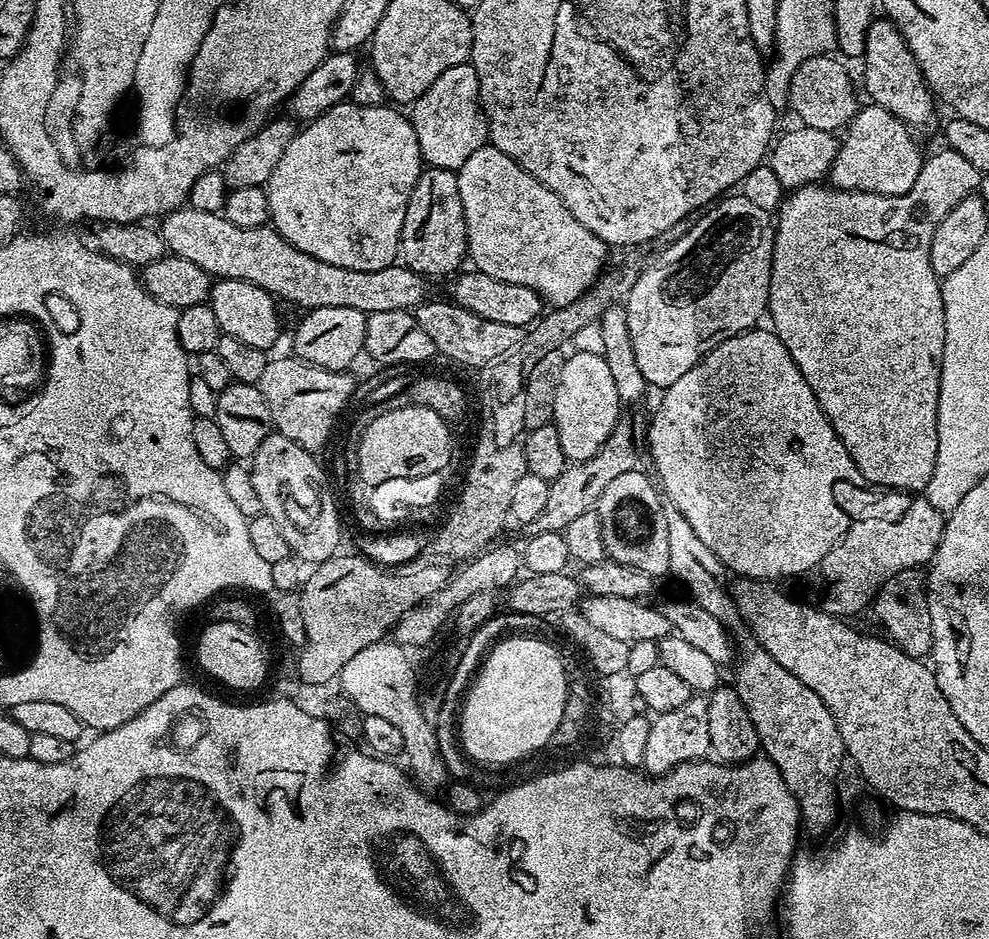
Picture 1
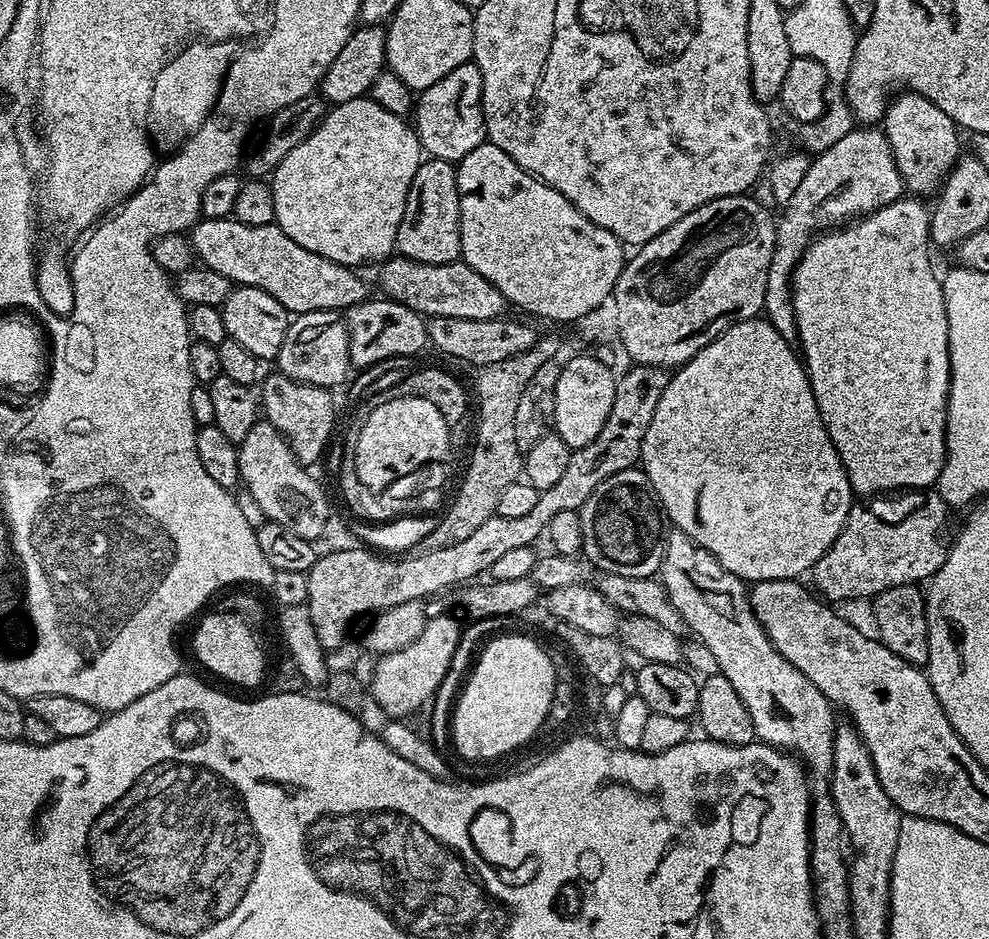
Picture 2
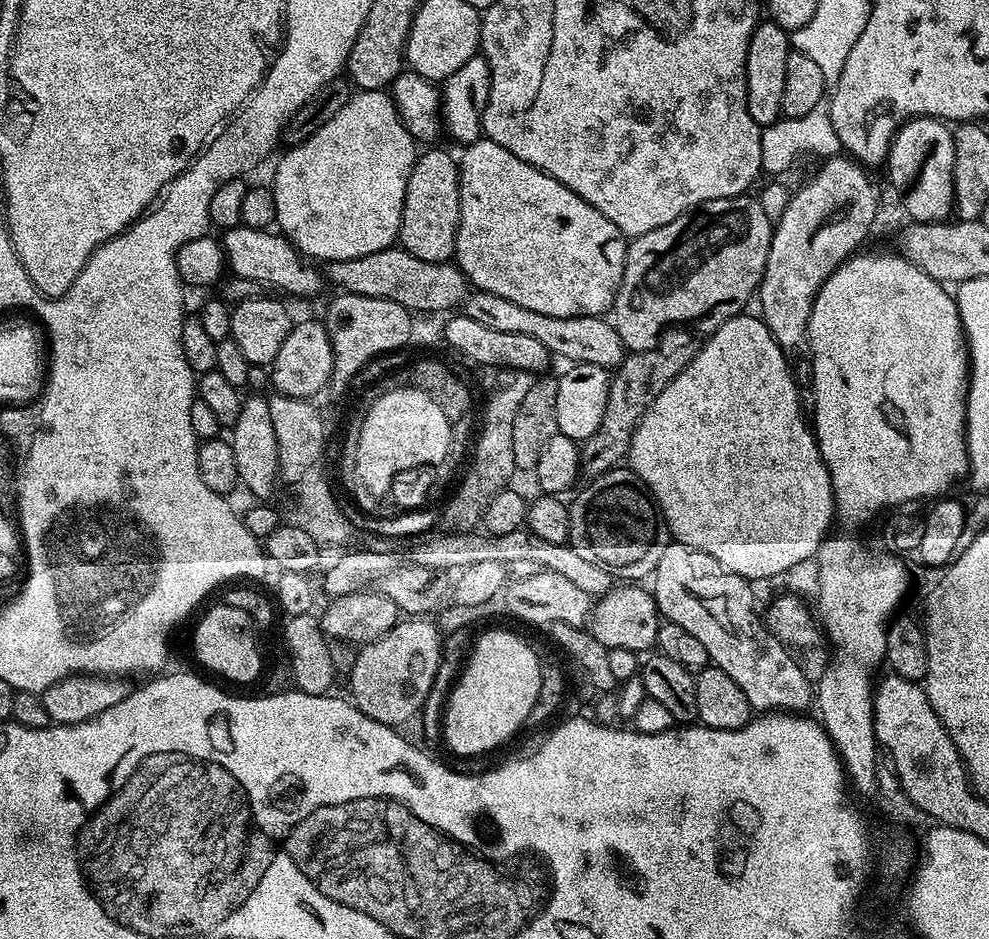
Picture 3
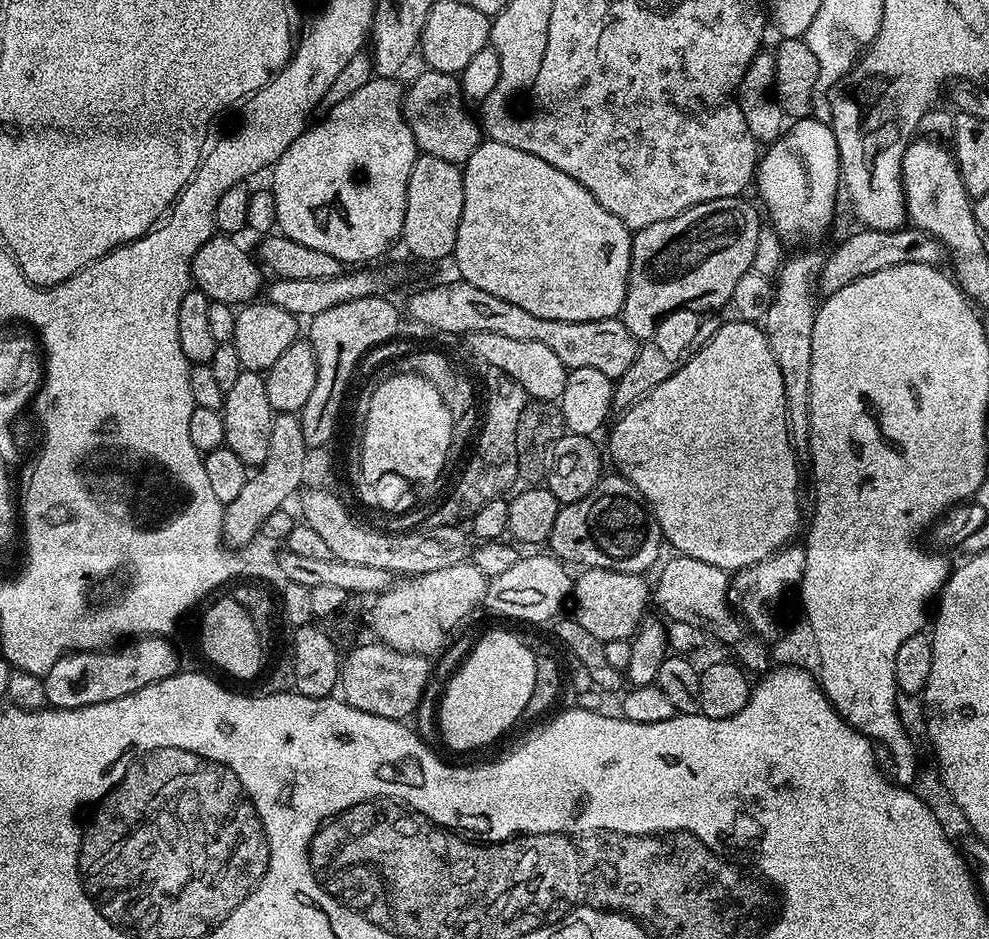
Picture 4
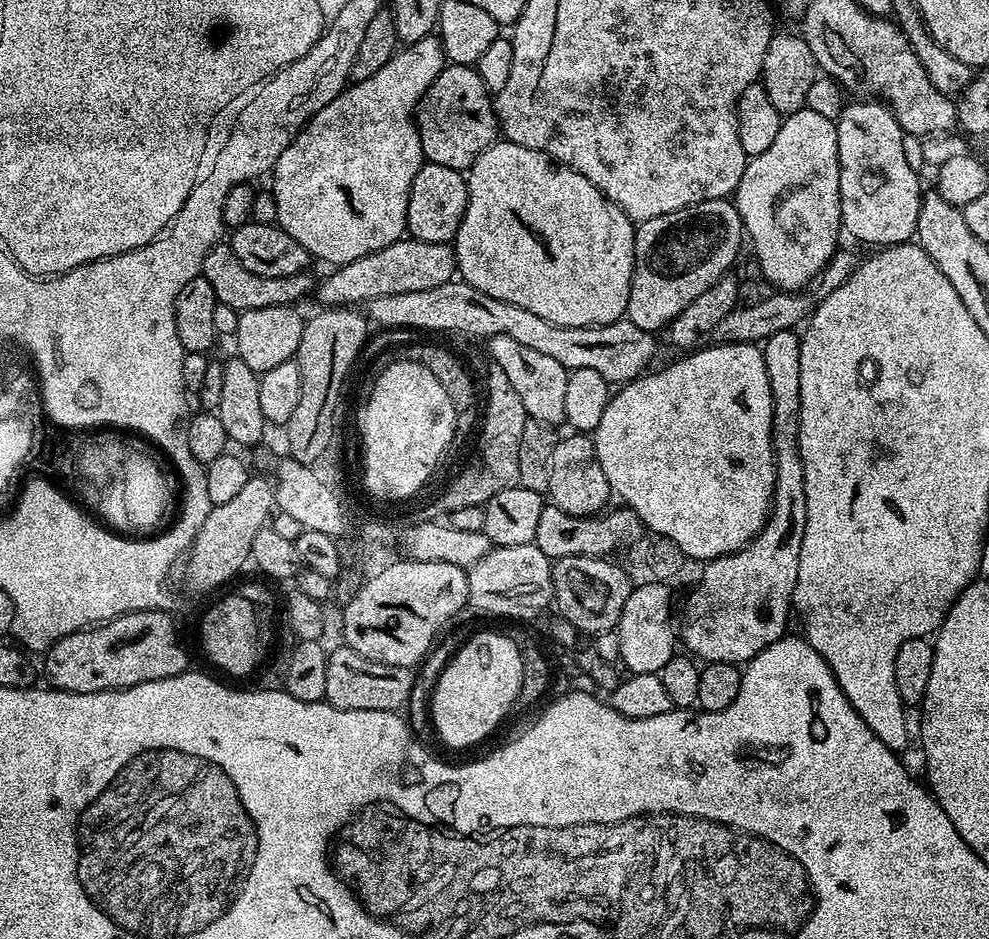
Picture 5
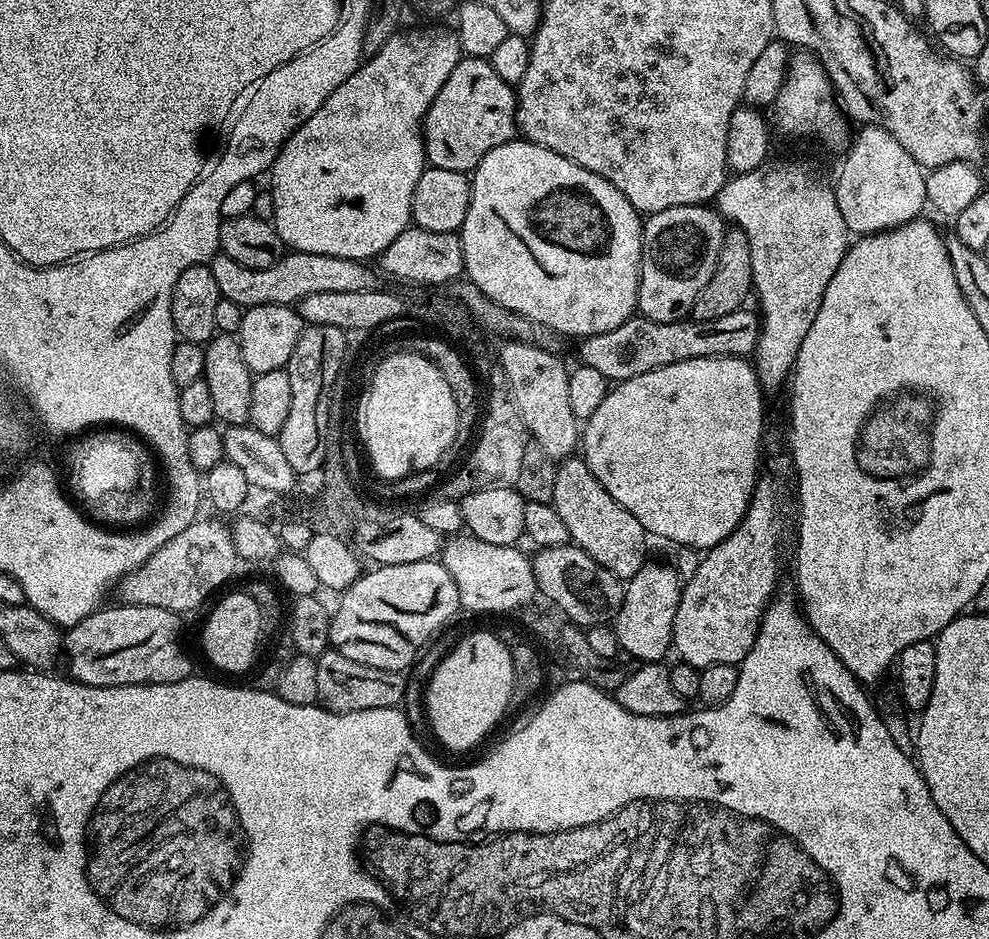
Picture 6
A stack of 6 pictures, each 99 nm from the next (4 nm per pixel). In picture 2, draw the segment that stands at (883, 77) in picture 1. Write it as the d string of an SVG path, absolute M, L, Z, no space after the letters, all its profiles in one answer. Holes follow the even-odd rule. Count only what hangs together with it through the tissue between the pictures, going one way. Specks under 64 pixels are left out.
M904 90L889 99L884 110L882 131L894 154L898 174L904 179L905 189L920 198L931 197L941 187L944 177L962 155L961 129L952 121L950 114L938 110L930 98L917 92Z

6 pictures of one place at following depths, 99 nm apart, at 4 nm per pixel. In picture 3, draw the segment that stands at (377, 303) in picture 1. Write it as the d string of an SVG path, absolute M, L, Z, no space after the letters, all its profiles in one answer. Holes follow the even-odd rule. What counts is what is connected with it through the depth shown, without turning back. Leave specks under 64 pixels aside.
M229 228L223 233L222 247L224 259L231 275L254 278L269 289L277 288L288 296L316 296L326 288L326 276L320 272L311 259L305 258L295 248L291 240L283 235L271 236L271 231L263 228ZM280 252L284 252L280 256ZM316 267L316 268L315 268Z

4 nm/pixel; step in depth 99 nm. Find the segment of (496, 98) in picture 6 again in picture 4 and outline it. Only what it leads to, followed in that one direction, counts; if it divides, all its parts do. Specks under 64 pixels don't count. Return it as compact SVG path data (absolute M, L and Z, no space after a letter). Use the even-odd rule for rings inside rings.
M424 70L421 76L414 77L412 85L404 88L404 121L414 134L417 149L451 164L467 164L470 154L482 143L482 125L468 113L467 106L460 81L453 73Z

